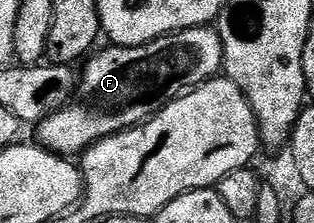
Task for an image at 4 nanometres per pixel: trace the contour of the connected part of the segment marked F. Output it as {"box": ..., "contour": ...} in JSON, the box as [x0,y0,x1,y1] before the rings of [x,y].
{"box":[36,25,225,157],"contour":[[[209,25],[176,31],[147,45],[110,46],[108,50],[98,50],[84,64],[77,107],[76,103],[65,107],[36,124],[36,142],[45,150],[66,157],[80,156],[101,140],[153,119],[169,103],[182,99],[207,80],[218,78],[225,65],[221,32]]]}

